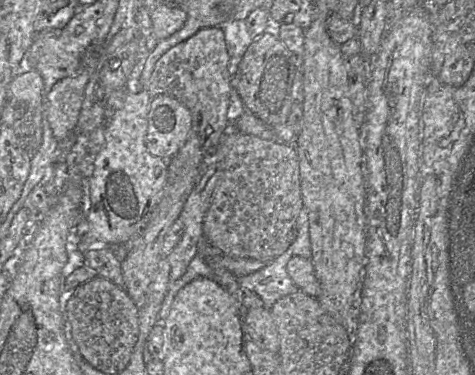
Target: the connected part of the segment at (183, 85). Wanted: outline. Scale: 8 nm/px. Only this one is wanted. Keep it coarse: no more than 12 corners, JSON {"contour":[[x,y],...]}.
{"contour":[[220,27],[168,50],[148,91],[193,115],[167,183],[200,176],[228,127],[236,74]]}

